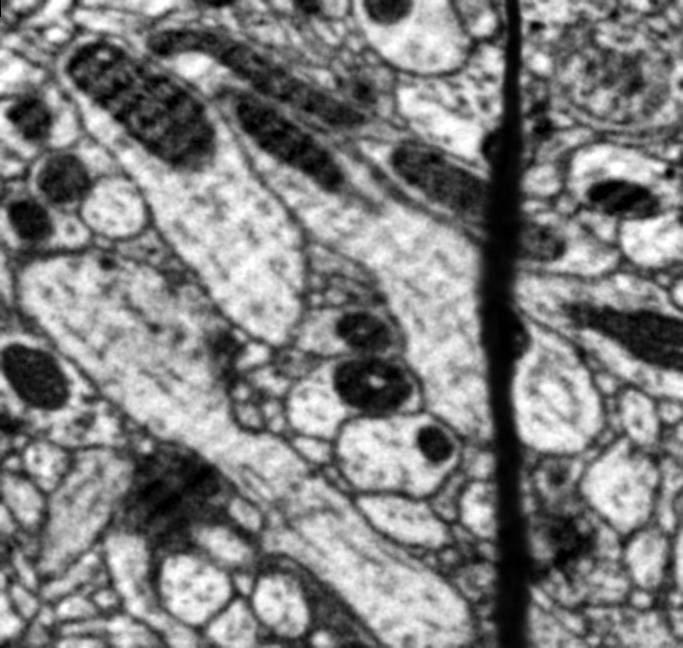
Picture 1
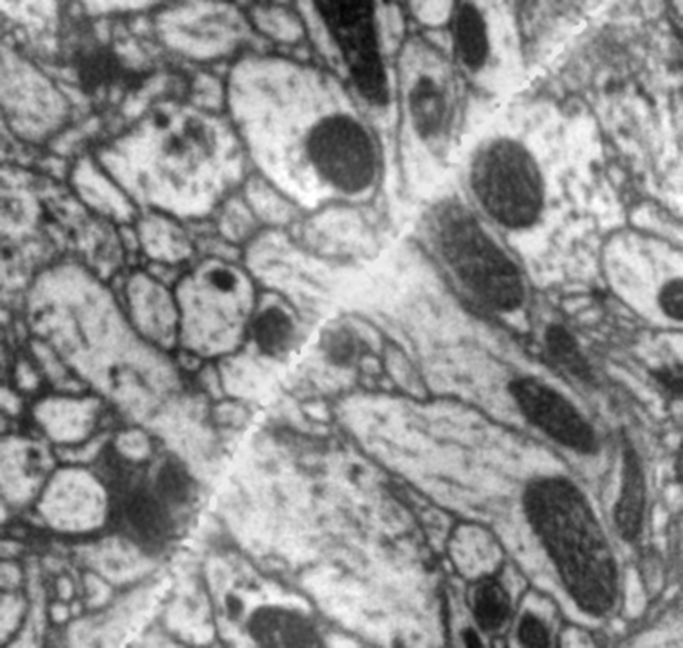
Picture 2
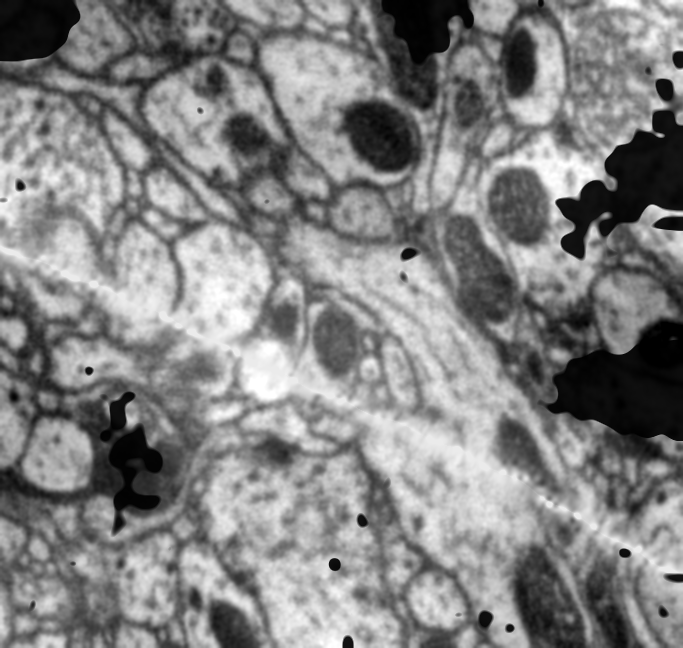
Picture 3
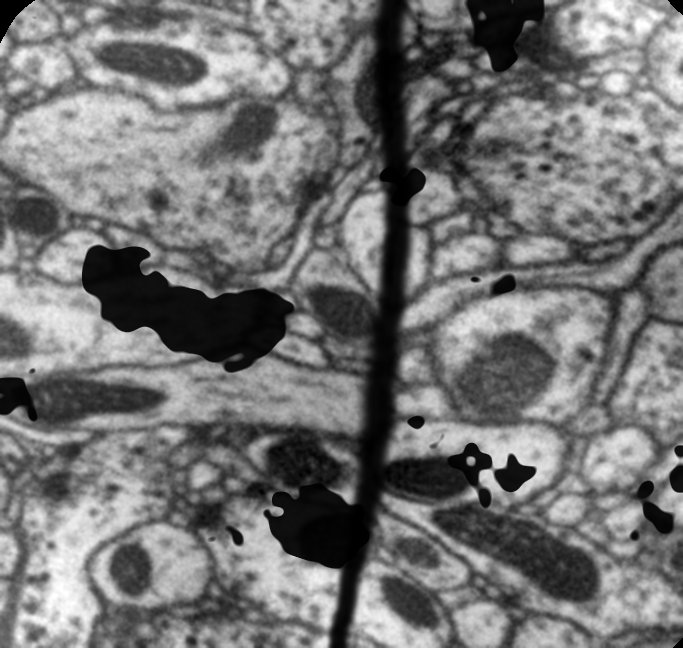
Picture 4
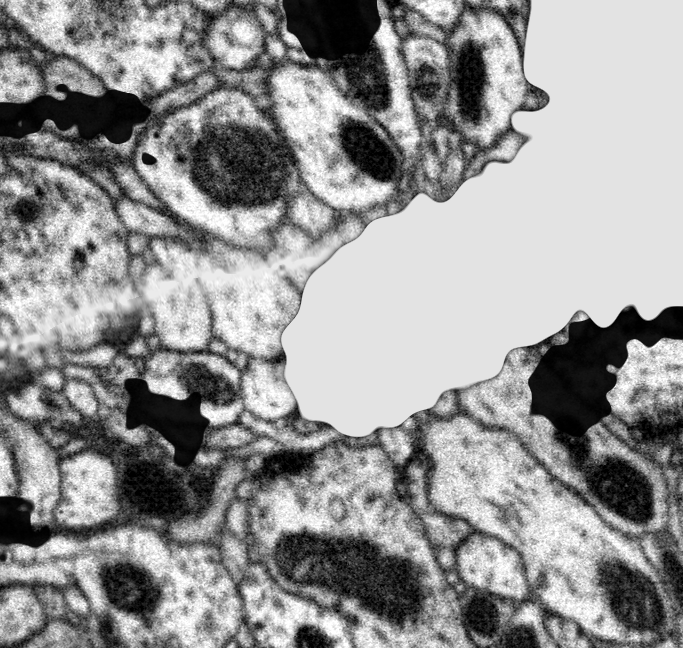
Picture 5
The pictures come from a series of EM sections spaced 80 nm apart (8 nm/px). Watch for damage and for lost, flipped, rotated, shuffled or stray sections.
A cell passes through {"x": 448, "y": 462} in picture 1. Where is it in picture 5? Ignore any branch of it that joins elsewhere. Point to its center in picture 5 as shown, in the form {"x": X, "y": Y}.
{"x": 256, "y": 312}

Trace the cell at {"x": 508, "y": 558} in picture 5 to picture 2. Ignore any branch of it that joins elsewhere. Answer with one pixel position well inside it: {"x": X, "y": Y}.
{"x": 473, "y": 549}

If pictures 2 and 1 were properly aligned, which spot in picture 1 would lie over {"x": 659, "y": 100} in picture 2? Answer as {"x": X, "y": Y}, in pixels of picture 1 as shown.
{"x": 537, "y": 3}

